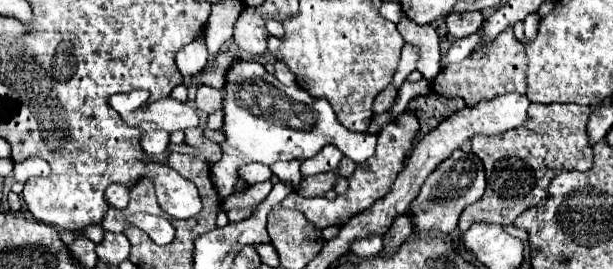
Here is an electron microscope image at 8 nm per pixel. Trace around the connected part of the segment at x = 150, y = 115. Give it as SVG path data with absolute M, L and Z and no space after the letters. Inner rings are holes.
M134 90L130 93L118 93L110 97L110 105L122 115L124 123L130 127L142 127L142 131L186 131L190 127L200 125L198 111L190 103L176 101L172 97L158 99L150 105L147 103L149 93L144 90Z

